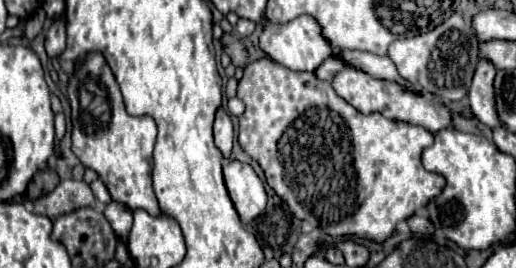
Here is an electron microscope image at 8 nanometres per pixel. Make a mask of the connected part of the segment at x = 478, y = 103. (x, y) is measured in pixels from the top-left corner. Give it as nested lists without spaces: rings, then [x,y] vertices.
[[[480,59],[478,67],[474,71],[474,79],[468,91],[468,99],[470,99],[470,107],[476,115],[476,119],[480,119],[482,123],[486,123],[488,127],[492,125],[500,125],[498,117],[496,117],[496,107],[494,107],[494,81],[496,75],[496,67],[490,59]]]

